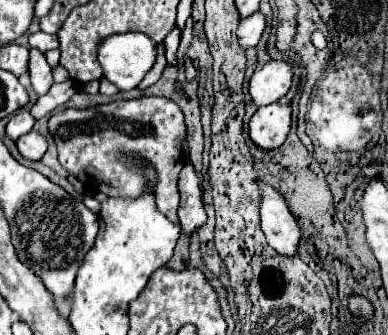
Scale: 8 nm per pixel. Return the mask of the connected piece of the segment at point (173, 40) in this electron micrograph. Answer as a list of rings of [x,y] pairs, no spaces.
[[[175,25],[172,32],[170,32],[163,41],[167,62],[175,65],[177,64],[176,52],[179,46],[180,34],[179,28]]]

